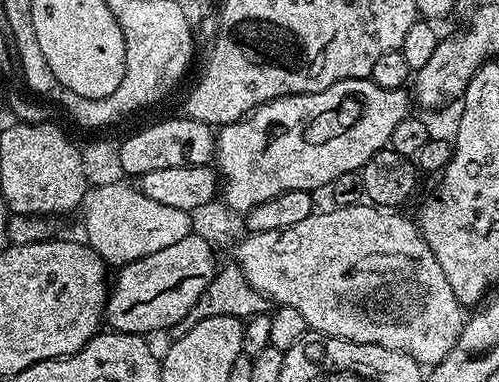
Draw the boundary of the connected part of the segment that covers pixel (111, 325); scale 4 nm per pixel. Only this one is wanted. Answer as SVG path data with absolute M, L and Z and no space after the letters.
M191 232L171 247L120 266L105 298L104 320L108 328L118 333L142 335L157 333L160 329L168 331L195 307L195 299L203 295L207 283L211 283L217 273L219 261L213 258L213 252L214 246L207 239Z

